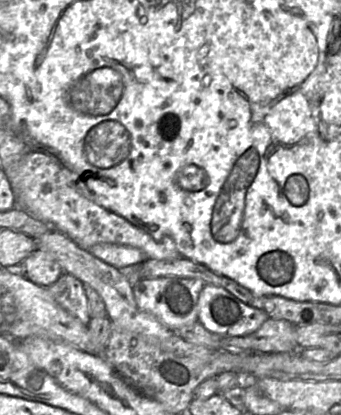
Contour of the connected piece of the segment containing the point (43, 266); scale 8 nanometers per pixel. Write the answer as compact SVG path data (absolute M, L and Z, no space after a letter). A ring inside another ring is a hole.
M39 249L25 258L17 270L25 278L40 287L48 287L64 273L58 262Z

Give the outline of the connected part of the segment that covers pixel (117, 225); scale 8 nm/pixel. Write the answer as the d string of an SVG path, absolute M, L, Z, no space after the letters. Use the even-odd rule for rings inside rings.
M27 150L11 167L3 169L14 191L16 206L33 219L49 225L50 229L62 232L83 250L89 250L96 244L110 243L137 248L143 251L148 259L183 257L174 240L164 238L155 241L144 230L84 197L70 184L67 170L40 150Z

